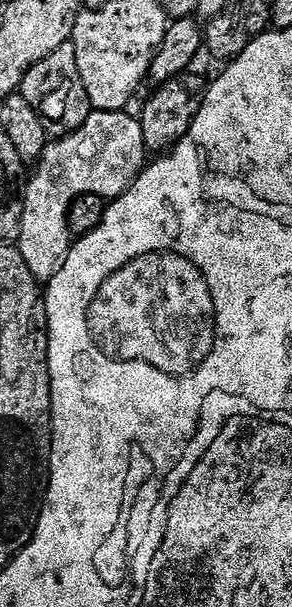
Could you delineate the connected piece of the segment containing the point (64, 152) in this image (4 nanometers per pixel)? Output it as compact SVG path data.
M93 110L92 114L73 134L65 134L63 138L49 141L48 147L42 152L39 162L35 163L32 179L27 179L23 187L24 211L22 212L22 232L18 243L26 265L41 284L47 284L62 268L69 248L72 247L74 235L68 229L68 213L72 205L84 194L97 194L99 198L111 200L119 198L132 186L141 170L146 165L144 137L139 117L128 115L119 110Z

